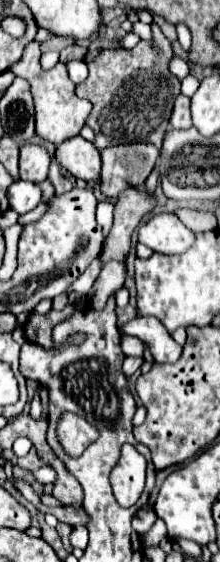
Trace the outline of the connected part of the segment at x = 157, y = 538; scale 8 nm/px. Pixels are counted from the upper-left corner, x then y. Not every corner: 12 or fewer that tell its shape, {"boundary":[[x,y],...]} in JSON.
{"boundary":[[157,518],[153,528],[143,536],[145,546],[157,546],[167,538],[165,524]]}

